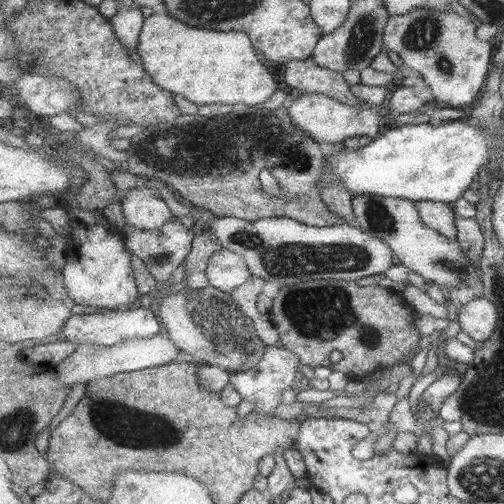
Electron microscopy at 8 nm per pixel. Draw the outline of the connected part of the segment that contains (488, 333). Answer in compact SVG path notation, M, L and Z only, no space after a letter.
M483 297L463 305L457 314L462 330L477 343L487 342L498 328L499 309Z

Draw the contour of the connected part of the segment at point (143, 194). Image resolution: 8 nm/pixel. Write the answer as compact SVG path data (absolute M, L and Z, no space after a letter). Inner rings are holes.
M139 182L123 197L122 210L127 225L141 229L157 229L175 220L169 206L157 197L157 183Z

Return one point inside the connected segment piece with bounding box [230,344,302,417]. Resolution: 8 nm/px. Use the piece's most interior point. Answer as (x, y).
(264, 386)

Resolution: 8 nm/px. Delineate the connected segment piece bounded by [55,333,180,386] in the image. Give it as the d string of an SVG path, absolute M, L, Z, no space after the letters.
M160 333L159 336L151 338L128 338L115 346L78 344L75 352L61 360L55 369L59 370L59 382L62 382L63 386L73 386L79 382L88 384L97 378L113 376L119 372L133 372L133 370L145 370L145 368L169 364L173 358L177 358L179 349L170 339L169 334L165 337Z

